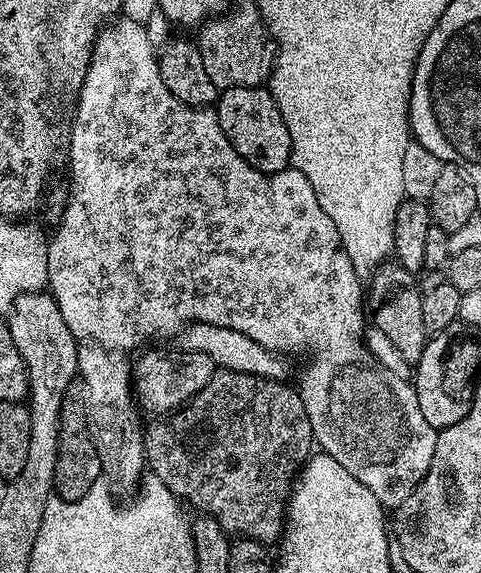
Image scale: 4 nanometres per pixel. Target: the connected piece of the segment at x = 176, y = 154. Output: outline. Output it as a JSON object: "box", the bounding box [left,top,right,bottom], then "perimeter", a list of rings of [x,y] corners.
{"box":[48,18,438,509],"perimeter":[[[127,18],[113,19],[101,28],[92,48],[84,84],[78,93],[80,106],[76,110],[76,129],[72,132],[72,172],[76,175],[72,180],[72,198],[56,228],[56,237],[51,237],[48,246],[50,295],[56,299],[58,310],[62,310],[66,326],[70,326],[70,330],[85,341],[102,344],[125,354],[131,353],[131,348],[139,349],[144,346],[139,344],[154,339],[156,332],[172,332],[175,328],[176,332],[195,322],[212,323],[214,326],[241,331],[274,352],[309,352],[312,357],[300,376],[298,391],[312,423],[315,443],[319,447],[321,444],[324,447],[321,449],[327,455],[346,466],[346,470],[350,470],[350,474],[354,474],[358,482],[362,482],[376,495],[385,509],[399,508],[402,502],[406,502],[406,498],[410,498],[422,478],[426,478],[426,470],[430,470],[430,462],[434,458],[438,432],[422,415],[415,387],[407,379],[380,364],[365,344],[366,288],[340,241],[338,226],[334,226],[334,222],[330,222],[330,214],[326,214],[326,210],[318,206],[318,194],[314,194],[314,186],[310,186],[310,178],[306,178],[306,174],[291,166],[281,172],[269,173],[250,166],[250,162],[246,162],[246,158],[242,158],[242,154],[238,154],[238,150],[230,146],[230,138],[226,138],[211,107],[187,104],[174,98],[174,94],[166,90],[166,82],[162,82],[160,73],[158,52],[157,49],[152,49],[148,30],[145,25]]]}

